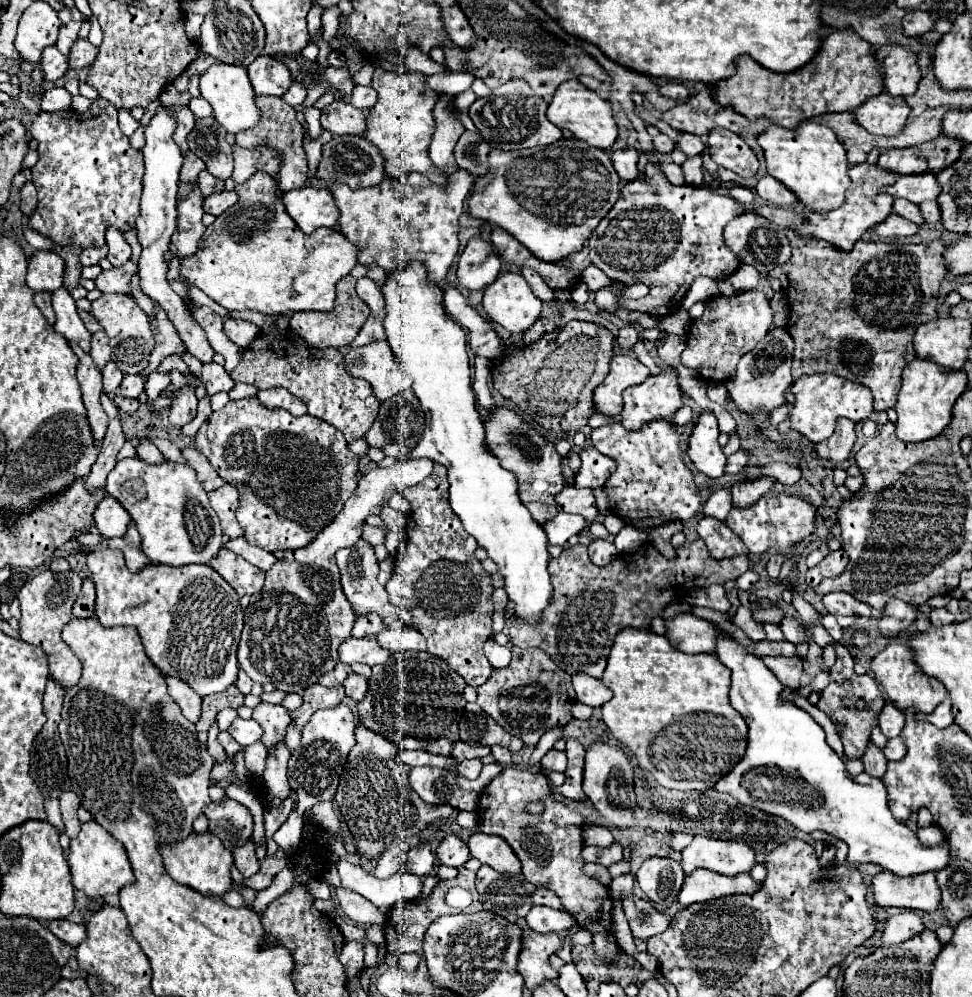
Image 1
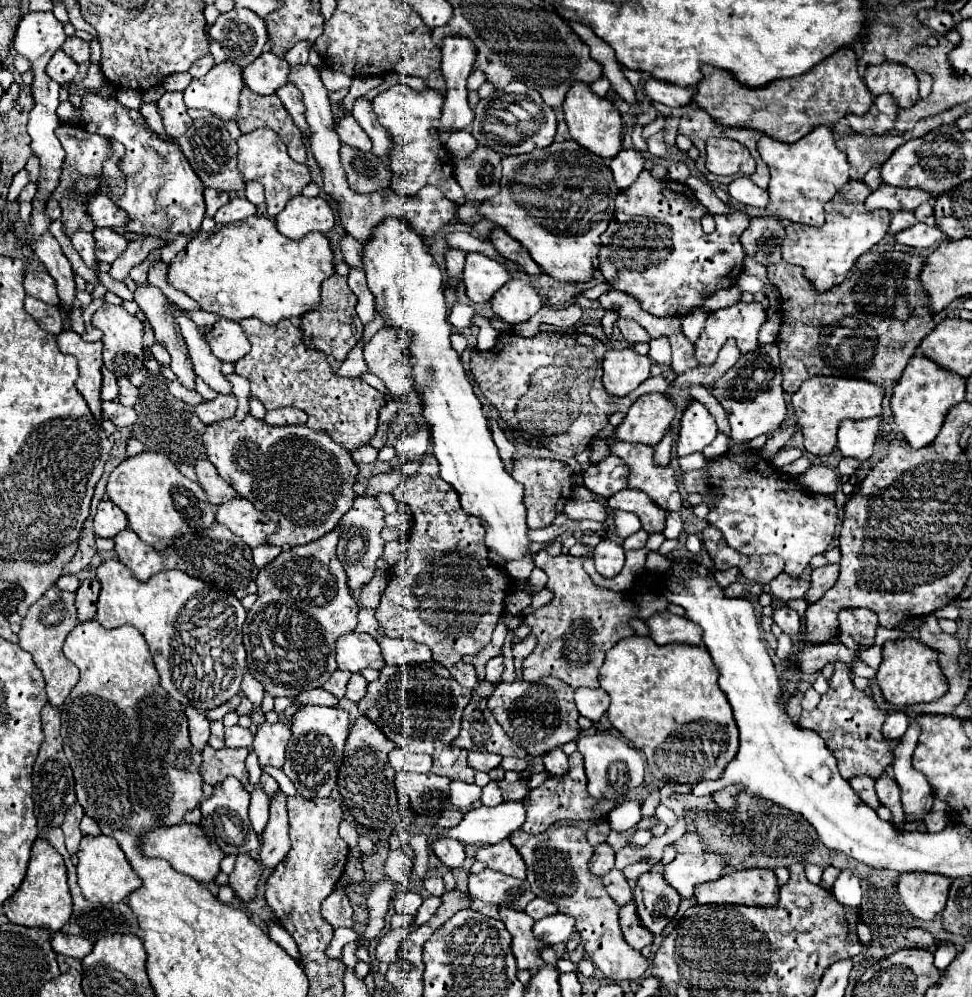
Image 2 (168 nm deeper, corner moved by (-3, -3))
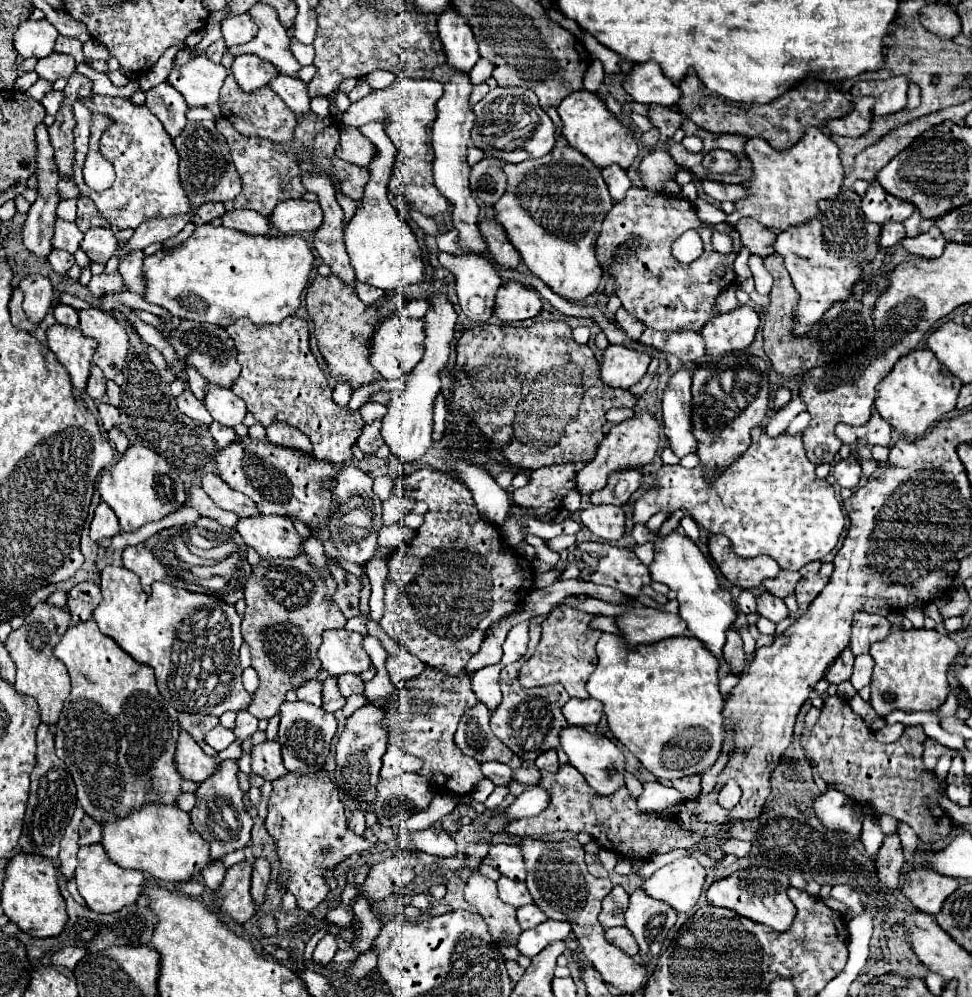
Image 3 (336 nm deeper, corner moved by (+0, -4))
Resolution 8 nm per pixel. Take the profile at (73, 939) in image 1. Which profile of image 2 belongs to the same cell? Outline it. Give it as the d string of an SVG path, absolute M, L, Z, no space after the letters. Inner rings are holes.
M55 933L53 941L51 941L51 947L55 949L55 953L67 955L67 957L75 957L75 959L83 959L93 949L93 943L85 941L83 937Z

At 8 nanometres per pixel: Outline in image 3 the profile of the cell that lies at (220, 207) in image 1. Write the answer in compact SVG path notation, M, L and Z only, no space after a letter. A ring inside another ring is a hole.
M230 210L220 220L222 226L242 230L246 234L268 234L270 230L268 220L254 210Z

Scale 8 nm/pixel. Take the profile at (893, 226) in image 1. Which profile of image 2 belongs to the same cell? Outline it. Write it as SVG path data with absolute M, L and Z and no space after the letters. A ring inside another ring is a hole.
M917 223L917 225L895 235L897 243L909 245L909 247L915 247L915 249L929 249L943 239L947 239L947 237L937 227L929 227L929 225L921 225L921 223Z

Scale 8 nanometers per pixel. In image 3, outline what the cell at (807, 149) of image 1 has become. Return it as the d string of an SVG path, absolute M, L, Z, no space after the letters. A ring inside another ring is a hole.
M820 128L806 130L802 140L788 150L774 150L764 138L750 138L746 142L746 154L754 164L754 176L744 184L750 188L752 198L734 202L736 210L728 214L728 224L736 224L740 218L750 216L766 228L782 232L814 220L820 214L818 202L834 198L840 192L844 168L838 158L838 146Z

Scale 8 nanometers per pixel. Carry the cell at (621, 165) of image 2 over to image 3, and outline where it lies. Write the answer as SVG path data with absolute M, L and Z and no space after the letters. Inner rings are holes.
M614 164L614 166L606 166L606 168L602 168L602 176L604 176L606 184L608 184L610 196L612 196L616 202L624 200L628 188L632 186L632 182L630 182L626 170L622 170L622 166Z

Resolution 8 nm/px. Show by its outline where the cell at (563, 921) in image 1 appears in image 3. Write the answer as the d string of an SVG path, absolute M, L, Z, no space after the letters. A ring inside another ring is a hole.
M546 920L542 924L538 924L534 930L526 930L522 932L520 940L518 940L518 950L524 956L534 958L540 950L544 950L548 944L558 942L568 938L572 932L568 922L558 922L558 920Z

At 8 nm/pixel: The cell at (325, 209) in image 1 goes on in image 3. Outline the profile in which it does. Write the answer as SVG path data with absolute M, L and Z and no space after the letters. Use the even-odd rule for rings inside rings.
M304 198L284 200L272 212L272 224L282 234L302 234L316 232L322 226L324 212L318 202L308 202Z

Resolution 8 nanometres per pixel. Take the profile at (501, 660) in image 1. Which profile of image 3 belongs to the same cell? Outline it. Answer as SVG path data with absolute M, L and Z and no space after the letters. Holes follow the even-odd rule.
M492 664L492 666L484 666L478 672L472 674L472 690L476 694L476 698L480 702L484 702L490 710L494 710L498 706L498 702L502 700L500 694L500 664Z

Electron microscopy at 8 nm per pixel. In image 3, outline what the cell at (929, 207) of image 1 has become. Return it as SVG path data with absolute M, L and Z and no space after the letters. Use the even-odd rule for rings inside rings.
M914 210L914 214L904 222L904 226L906 226L906 234L908 236L918 236L918 234L930 230L930 226L934 226L934 220L926 220L926 218L922 220L918 210Z

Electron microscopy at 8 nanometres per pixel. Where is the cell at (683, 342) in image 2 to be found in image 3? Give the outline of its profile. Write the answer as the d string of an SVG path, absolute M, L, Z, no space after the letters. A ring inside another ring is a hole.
M646 328L640 342L654 346L654 348L660 348L662 352L680 358L682 364L698 362L704 356L704 342L702 342L700 332L690 332L690 330L658 332L658 330Z

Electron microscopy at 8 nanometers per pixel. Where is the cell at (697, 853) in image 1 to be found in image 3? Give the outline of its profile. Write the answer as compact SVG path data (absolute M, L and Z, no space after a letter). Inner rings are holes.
M678 858L656 870L646 882L644 890L652 898L670 904L678 914L688 912L704 886L704 866L692 858Z

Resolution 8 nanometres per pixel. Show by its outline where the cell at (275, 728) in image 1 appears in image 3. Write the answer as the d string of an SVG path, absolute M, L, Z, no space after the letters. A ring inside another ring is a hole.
M266 740L252 748L252 770L264 780L276 780L286 774L286 768L280 758L280 742Z

